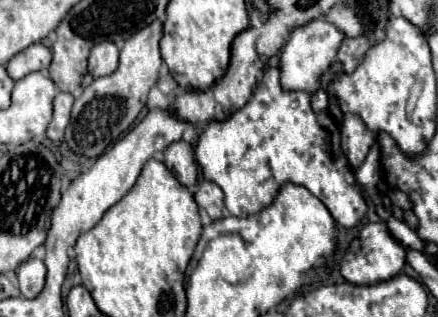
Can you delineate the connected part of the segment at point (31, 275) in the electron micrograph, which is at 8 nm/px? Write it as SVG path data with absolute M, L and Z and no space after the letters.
M29 258L19 264L17 278L19 278L19 290L25 298L35 298L43 286L45 286L45 264L43 260Z

